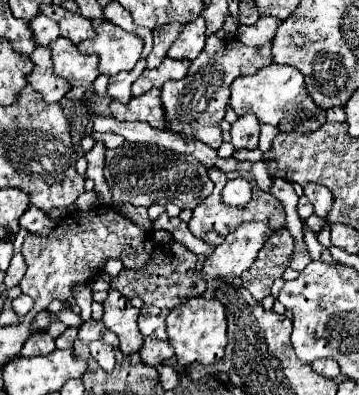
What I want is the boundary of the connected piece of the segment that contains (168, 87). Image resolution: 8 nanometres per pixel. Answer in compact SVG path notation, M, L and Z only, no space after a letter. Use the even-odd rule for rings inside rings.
M210 35L206 39L206 49L192 61L190 71L180 81L168 81L162 87L162 103L166 109L168 129L176 131L184 137L194 137L218 149L222 145L222 129L220 121L226 115L230 85L238 75L252 75L256 69L272 63L272 43L260 47L248 47L240 43L240 39L218 39Z

